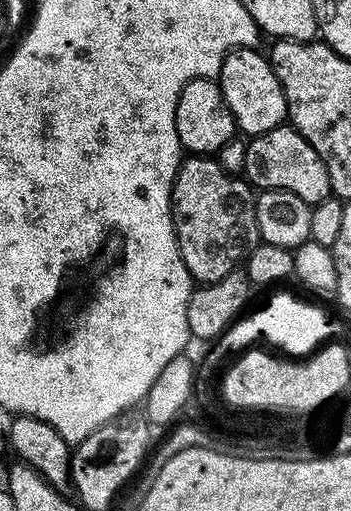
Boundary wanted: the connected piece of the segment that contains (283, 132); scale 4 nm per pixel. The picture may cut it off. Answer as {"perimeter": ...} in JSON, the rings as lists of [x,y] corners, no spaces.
{"perimeter":[[[293,126],[273,128],[264,134],[253,137],[246,146],[245,179],[255,189],[265,190],[275,188],[296,194],[308,205],[316,205],[327,200],[330,195],[328,170],[324,170],[324,162],[312,146],[301,136]]]}

